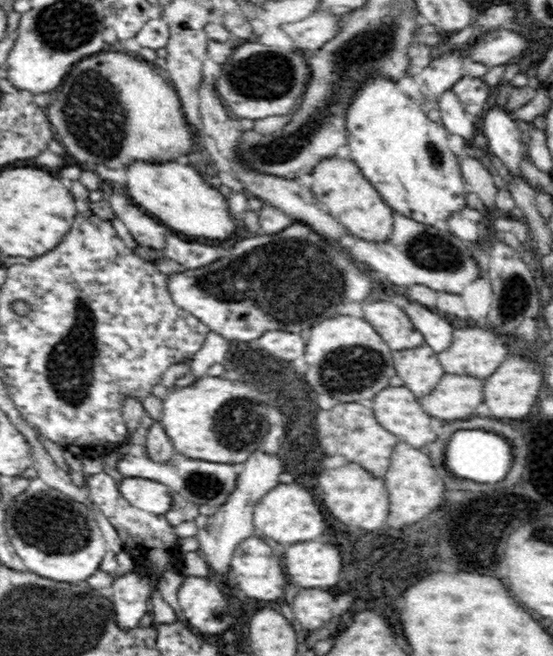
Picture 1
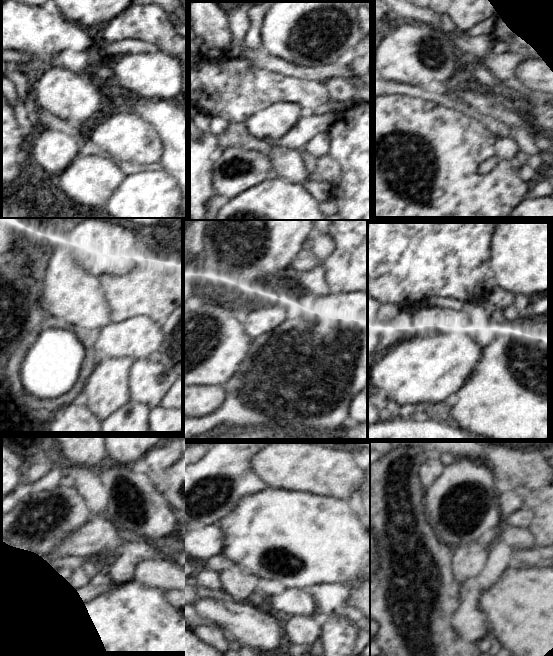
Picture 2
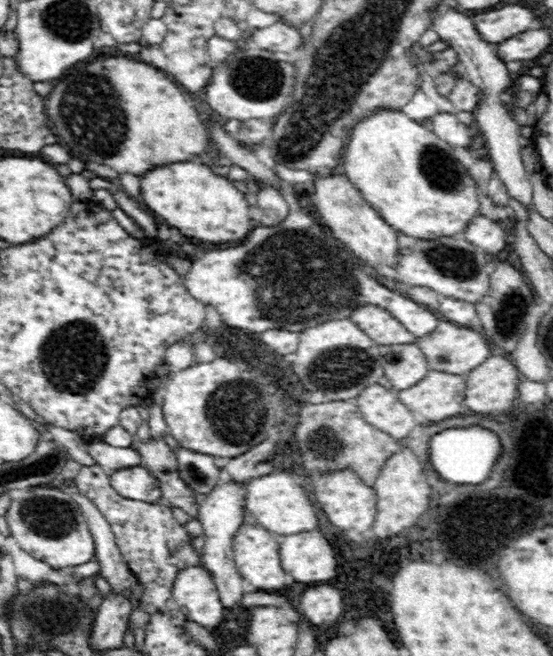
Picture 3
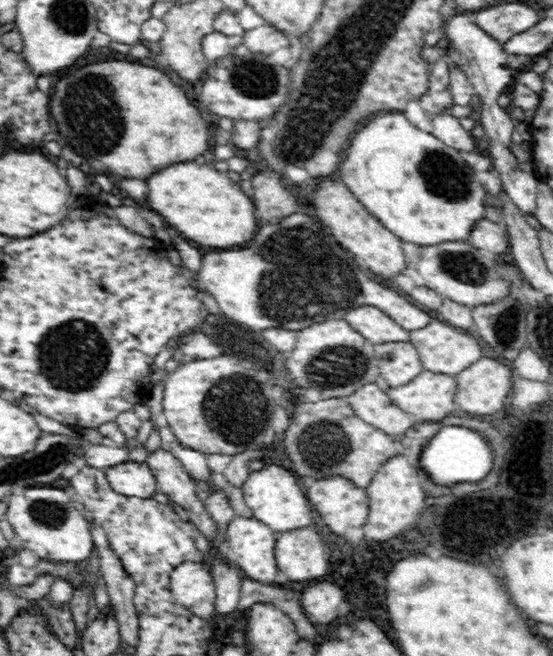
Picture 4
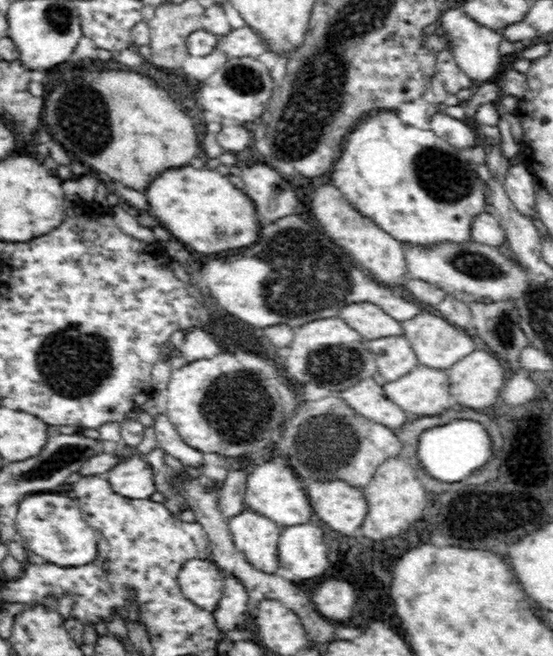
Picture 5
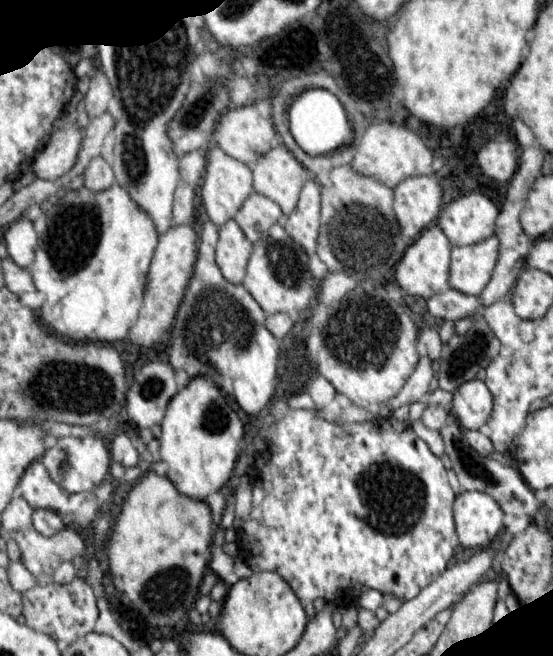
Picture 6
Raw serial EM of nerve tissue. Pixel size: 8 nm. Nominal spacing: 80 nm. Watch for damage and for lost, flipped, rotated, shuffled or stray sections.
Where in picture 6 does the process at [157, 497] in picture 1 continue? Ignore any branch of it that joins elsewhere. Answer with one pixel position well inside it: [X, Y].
[471, 404]

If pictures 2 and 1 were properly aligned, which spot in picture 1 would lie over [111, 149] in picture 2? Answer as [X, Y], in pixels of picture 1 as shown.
[274, 569]

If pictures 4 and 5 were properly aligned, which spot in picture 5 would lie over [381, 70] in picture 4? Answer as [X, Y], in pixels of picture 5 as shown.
[371, 66]

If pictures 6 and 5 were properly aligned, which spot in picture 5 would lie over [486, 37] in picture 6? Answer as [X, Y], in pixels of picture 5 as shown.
[454, 640]

